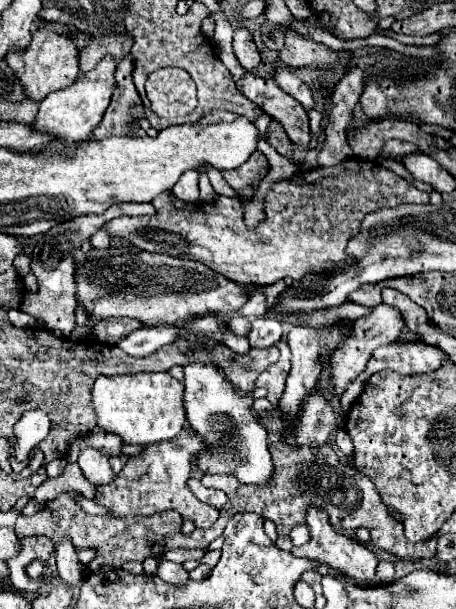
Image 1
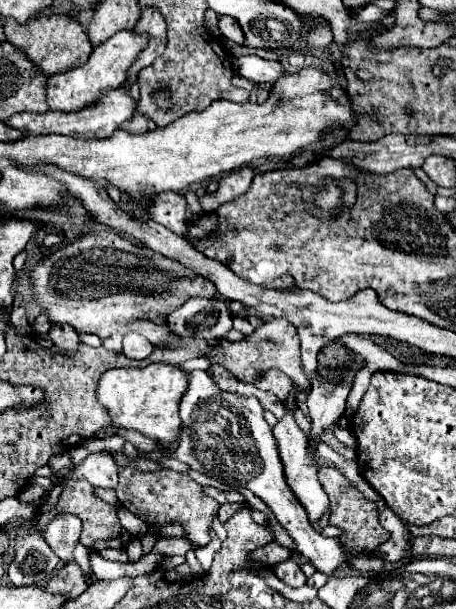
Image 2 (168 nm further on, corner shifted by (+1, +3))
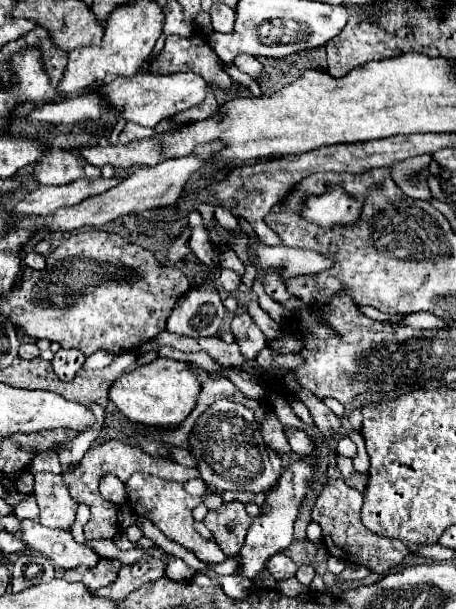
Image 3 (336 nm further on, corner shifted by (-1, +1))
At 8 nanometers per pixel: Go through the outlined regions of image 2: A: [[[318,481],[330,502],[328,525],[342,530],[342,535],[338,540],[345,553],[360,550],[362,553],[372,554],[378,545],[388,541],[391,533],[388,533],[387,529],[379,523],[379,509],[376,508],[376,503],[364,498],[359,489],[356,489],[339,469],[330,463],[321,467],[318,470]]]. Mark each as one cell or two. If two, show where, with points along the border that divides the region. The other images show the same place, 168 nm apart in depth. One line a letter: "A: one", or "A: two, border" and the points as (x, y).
A: one

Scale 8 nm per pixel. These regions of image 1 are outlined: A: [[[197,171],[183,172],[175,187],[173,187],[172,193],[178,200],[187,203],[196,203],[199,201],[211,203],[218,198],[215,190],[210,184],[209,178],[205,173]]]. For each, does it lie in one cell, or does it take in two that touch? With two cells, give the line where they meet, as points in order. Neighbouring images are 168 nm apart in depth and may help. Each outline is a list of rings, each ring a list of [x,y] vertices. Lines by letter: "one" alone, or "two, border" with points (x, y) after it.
A: two, border (199, 173), (197, 191), (200, 200)

